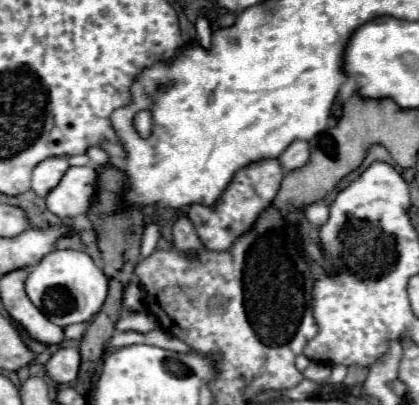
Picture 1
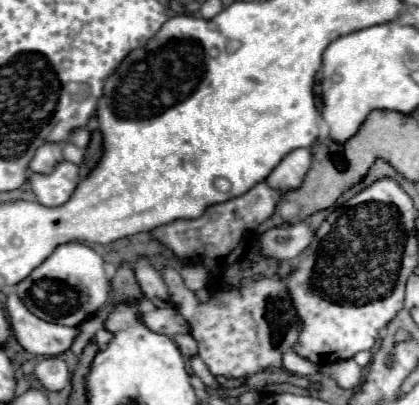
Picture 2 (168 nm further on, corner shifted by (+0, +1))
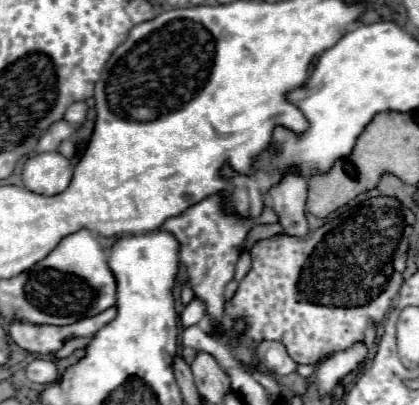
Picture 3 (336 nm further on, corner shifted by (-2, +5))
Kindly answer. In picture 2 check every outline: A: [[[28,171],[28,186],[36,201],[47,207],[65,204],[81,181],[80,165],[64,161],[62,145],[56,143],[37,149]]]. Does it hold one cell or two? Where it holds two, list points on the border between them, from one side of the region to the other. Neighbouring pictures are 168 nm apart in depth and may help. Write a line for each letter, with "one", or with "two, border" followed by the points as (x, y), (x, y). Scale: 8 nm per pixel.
A: two, border (64, 161), (59, 163), (48, 174), (29, 174)

